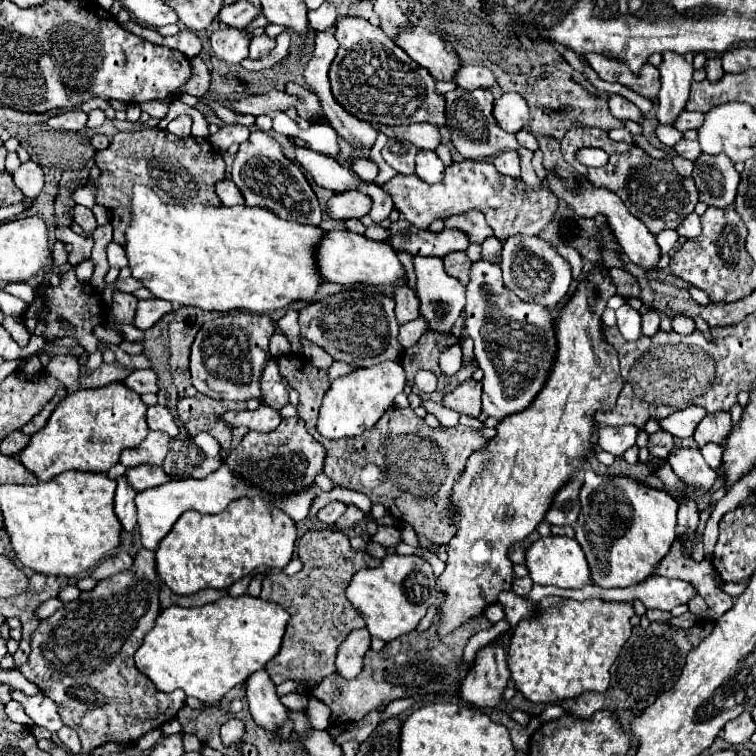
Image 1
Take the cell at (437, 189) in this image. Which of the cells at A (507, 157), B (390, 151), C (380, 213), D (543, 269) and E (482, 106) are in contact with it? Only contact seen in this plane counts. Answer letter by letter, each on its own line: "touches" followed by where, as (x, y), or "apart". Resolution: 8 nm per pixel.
A: touches (503, 174)
B: touches (406, 174)
C: touches (389, 194)
D: touches (520, 234)
E: touches (474, 159)

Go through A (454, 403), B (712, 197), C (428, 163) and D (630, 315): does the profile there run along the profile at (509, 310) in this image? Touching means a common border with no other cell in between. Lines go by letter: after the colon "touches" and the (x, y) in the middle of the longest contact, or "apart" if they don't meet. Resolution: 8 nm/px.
A: touches (481, 396)
B: apart
C: apart
D: apart

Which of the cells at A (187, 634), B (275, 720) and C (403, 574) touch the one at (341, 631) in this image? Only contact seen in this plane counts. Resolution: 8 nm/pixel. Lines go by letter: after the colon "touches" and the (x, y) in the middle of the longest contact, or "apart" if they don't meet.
A: touches (285, 627)
B: touches (270, 677)
C: touches (347, 597)

